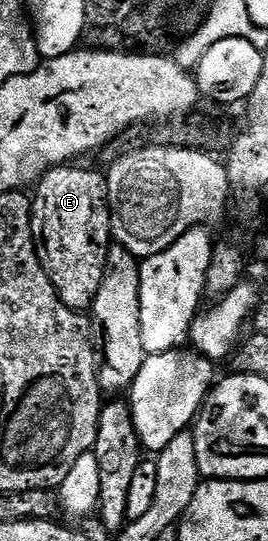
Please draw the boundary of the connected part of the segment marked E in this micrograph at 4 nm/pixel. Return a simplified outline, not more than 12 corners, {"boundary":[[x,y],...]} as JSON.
{"boundary":[[50,168],[34,185],[43,276],[87,310],[111,249],[101,171]]}

